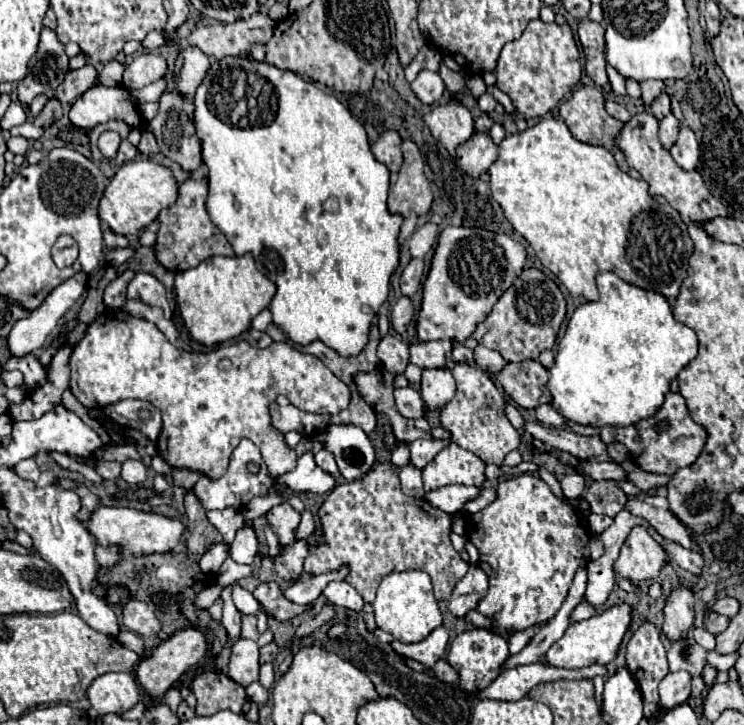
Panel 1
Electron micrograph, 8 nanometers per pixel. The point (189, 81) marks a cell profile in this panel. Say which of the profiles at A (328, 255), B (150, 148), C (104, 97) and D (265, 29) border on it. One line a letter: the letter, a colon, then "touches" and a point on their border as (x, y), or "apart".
A: touches (203, 79)
B: apart
C: apart
D: touches (200, 49)

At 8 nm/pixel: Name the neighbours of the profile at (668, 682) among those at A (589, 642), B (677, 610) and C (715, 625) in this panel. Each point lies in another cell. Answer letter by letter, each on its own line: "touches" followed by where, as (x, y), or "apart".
A: apart
B: apart
C: apart

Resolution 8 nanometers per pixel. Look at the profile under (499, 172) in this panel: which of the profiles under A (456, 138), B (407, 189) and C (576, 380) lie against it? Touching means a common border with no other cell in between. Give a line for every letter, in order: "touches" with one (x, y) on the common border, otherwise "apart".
A: apart
B: apart
C: touches (624, 281)

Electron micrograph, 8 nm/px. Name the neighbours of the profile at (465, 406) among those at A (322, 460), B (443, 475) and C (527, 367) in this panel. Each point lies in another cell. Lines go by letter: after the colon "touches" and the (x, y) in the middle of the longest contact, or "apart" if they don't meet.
A: apart
B: touches (470, 451)
C: touches (500, 388)

